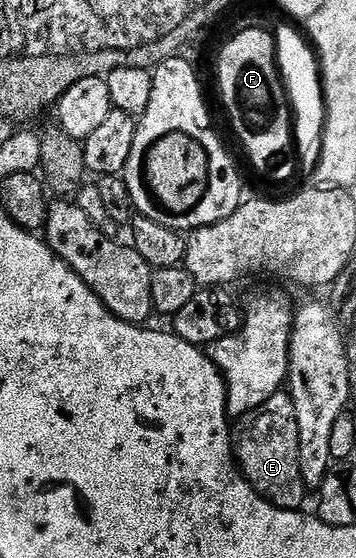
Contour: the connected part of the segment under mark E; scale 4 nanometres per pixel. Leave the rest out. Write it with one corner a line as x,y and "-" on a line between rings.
274,395
259,411
241,417
236,428
236,463
246,481
276,507
301,509
306,500
306,484
302,481
304,469
298,458
296,410
289,395

